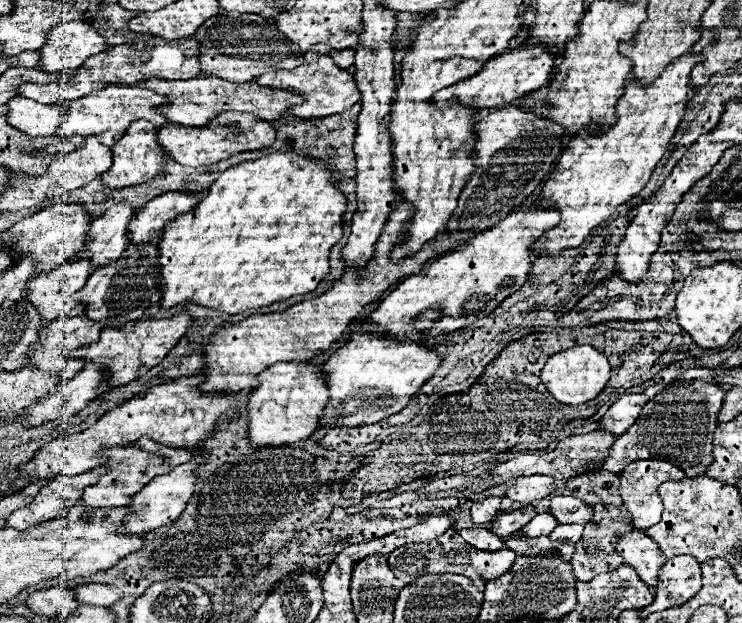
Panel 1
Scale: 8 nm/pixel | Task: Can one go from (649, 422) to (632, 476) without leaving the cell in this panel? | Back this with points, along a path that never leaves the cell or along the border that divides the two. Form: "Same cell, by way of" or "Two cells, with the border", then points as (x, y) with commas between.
Two cells, with the border (620, 475), (629, 463), (645, 459), (660, 459), (680, 467), (680, 470), (683, 471), (686, 477)

